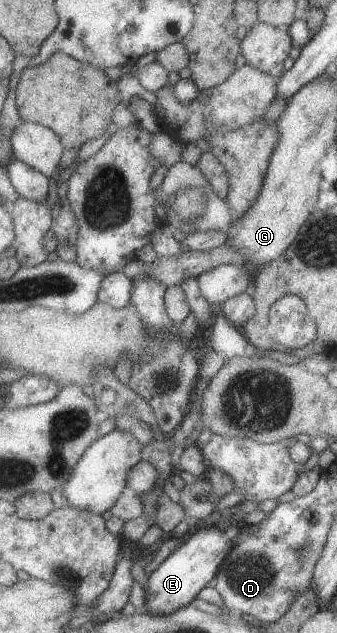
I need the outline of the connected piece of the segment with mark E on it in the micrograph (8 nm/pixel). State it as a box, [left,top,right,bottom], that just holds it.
[143,526,231,615]

